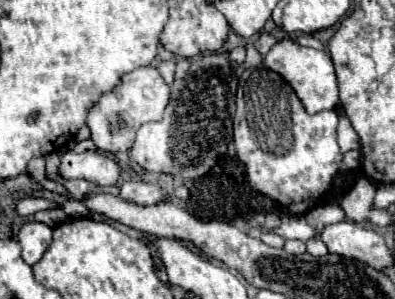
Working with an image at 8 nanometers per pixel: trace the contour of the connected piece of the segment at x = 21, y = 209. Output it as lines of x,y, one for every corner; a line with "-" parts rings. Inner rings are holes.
22,199
16,205
16,214
21,217
34,215
36,211
46,211
46,209
56,209
60,205
54,205
54,201
46,201
46,199

